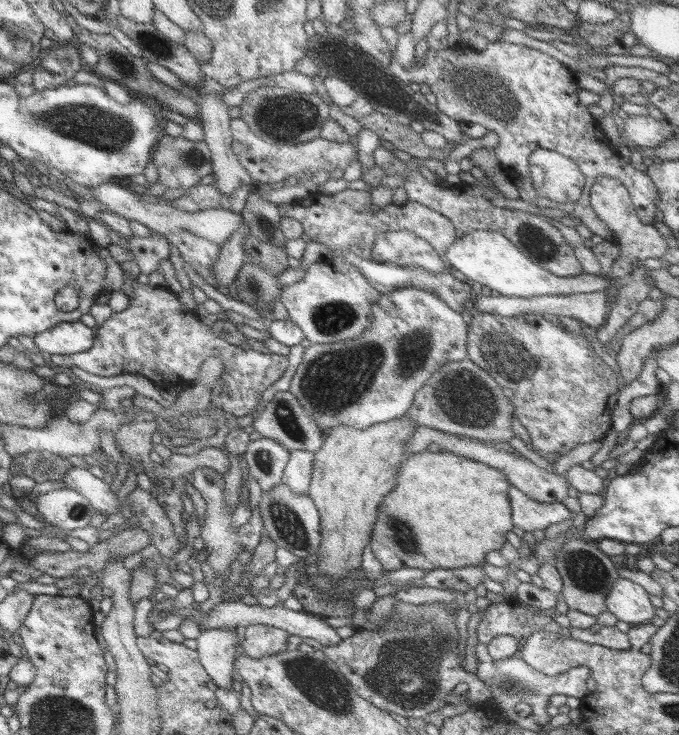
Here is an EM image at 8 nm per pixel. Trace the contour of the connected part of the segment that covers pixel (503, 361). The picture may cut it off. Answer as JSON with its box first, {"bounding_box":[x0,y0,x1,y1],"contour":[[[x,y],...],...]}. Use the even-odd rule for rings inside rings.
{"bounding_box":[467,312,619,464],"contour":[[[475,312],[468,325],[467,357],[485,370],[500,386],[512,390],[513,416],[526,428],[536,453],[554,464],[556,454],[566,453],[578,444],[602,440],[611,429],[611,412],[617,403],[619,382],[610,366],[596,354],[582,335],[556,326],[539,314],[512,318]]]}

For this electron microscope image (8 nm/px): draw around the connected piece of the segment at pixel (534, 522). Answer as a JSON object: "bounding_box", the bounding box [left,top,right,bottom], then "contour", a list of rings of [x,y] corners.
{"bounding_box":[508,485,574,532],"contour":[[[512,485],[509,486],[508,496],[513,526],[525,532],[546,529],[550,524],[559,524],[574,516],[563,502],[538,502]]]}

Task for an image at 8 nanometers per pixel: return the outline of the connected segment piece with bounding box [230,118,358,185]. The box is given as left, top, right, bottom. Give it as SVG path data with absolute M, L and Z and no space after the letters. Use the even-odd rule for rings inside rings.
M240 118L230 120L232 136L232 152L238 162L244 166L246 172L257 184L280 184L290 176L296 176L300 181L310 179L310 176L321 172L333 172L335 169L346 170L351 162L358 160L357 147L353 140L344 143L329 142L320 137L300 145L271 142L268 139L258 138L248 124Z

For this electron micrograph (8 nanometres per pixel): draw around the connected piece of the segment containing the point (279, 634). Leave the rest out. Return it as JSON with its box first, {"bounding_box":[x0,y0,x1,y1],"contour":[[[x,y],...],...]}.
{"bounding_box":[242,625,288,660],"contour":[[[252,625],[244,628],[242,653],[252,660],[288,651],[288,632],[274,626]]]}

